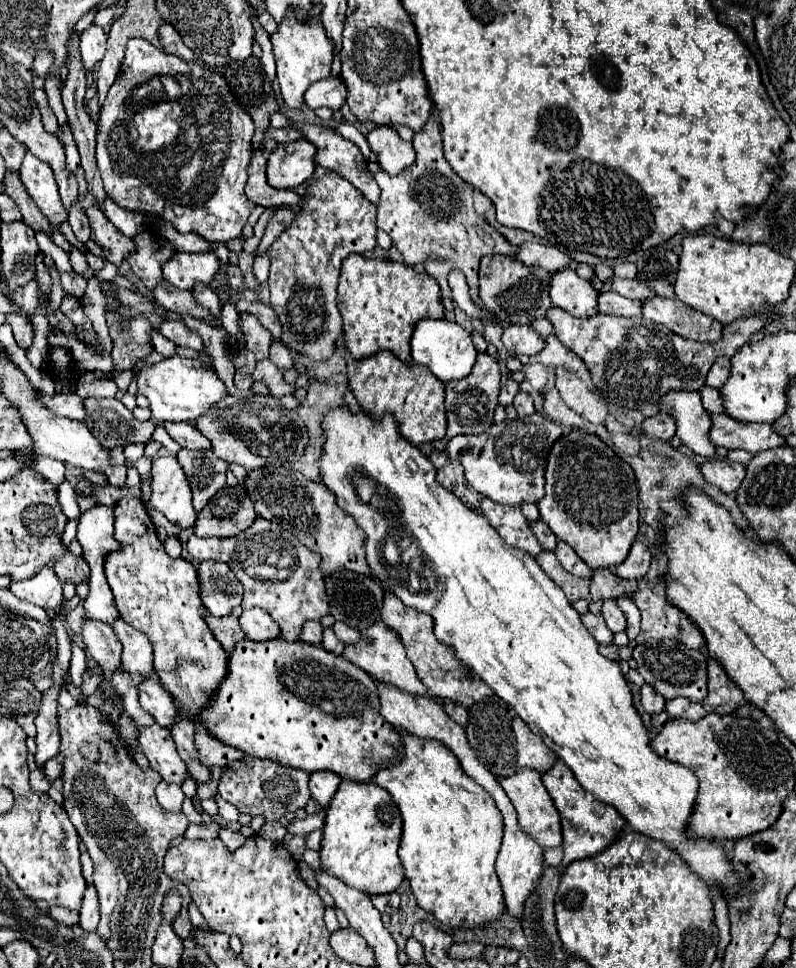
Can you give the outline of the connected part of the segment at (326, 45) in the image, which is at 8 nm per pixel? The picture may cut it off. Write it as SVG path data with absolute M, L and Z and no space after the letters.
M312 4L310 14L306 18L298 18L294 10L288 10L284 20L278 24L278 30L270 34L270 42L274 48L280 94L288 108L300 108L304 104L306 88L312 82L326 78L332 68L334 40L328 38L322 26L322 4Z

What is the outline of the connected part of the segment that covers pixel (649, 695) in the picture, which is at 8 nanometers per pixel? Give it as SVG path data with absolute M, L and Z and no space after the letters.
M644 684L642 688L640 688L640 702L642 702L642 708L648 712L648 714L654 714L654 712L662 712L664 710L664 698L656 692L656 690L652 690L652 686L648 686L648 684Z

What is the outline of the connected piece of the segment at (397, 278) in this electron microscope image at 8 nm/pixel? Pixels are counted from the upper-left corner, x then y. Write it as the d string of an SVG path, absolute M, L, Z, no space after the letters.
M350 254L342 262L338 282L338 310L344 322L344 342L352 358L366 358L380 350L394 352L402 362L410 358L410 338L420 318L444 318L440 286L428 272L418 272L390 258Z

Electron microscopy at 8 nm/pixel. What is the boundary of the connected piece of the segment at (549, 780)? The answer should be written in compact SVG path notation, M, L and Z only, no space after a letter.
M556 760L556 764L550 770L542 772L542 782L562 818L562 836L564 836L562 868L566 868L574 860L598 854L600 850L610 846L616 840L616 836L622 834L622 830L626 828L626 820L618 814L618 810L614 810L614 806L606 806L604 802L594 800L592 794L582 790L580 782L574 778L572 770L562 760Z

